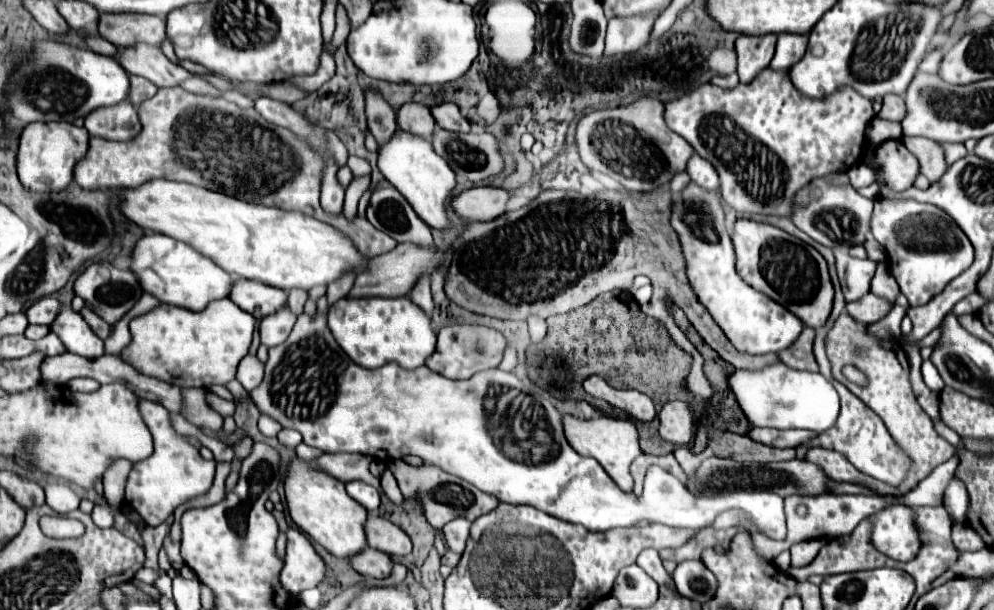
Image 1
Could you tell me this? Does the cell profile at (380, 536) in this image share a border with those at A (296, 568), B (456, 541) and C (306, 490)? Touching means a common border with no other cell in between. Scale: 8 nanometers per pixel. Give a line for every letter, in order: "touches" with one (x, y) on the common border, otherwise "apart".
A: apart
B: apart
C: touches (364, 530)

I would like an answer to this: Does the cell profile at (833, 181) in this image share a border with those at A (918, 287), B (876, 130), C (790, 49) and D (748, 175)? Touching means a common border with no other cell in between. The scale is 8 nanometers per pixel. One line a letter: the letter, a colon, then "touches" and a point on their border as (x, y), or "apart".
A: touches (869, 216)
B: apart
C: apart
D: touches (808, 183)

